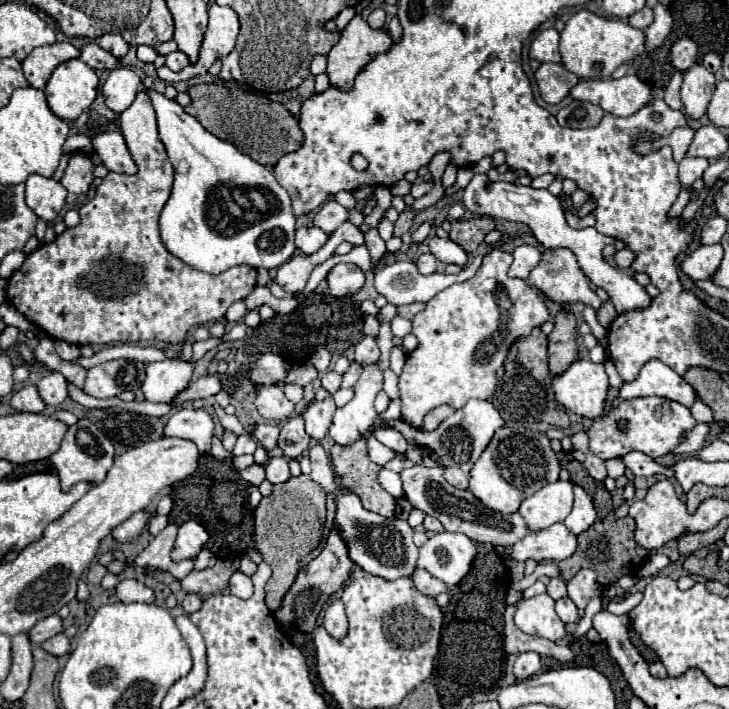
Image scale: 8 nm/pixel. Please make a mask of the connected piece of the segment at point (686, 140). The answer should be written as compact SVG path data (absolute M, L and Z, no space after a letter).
M677 127L671 131L671 135L665 141L673 149L673 159L679 163L685 157L689 143L693 141L693 129L691 127Z

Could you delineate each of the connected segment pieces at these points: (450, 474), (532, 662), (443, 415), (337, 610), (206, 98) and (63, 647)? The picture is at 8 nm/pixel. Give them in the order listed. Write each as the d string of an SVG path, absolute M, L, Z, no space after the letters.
M445 467L445 479L457 489L469 487L469 475L465 475L459 467Z
M521 653L517 655L515 659L515 667L513 667L513 673L515 677L521 681L521 679L529 679L533 677L535 673L541 671L541 659L537 653Z
M449 405L435 407L433 411L429 411L429 413L425 415L423 429L425 429L425 431L433 431L433 429L437 429L437 427L439 427L439 423L441 423L443 419L447 419L447 417L449 417L453 411L455 411L455 409L453 409L453 407L449 407Z
M333 599L325 611L323 617L323 625L327 629L327 633L335 639L345 637L347 631L347 615L345 615L345 607L341 603L341 599Z
M195 85L189 89L193 103L185 107L209 133L233 143L241 153L257 159L257 163L275 167L277 161L293 153L303 143L303 131L299 121L279 103L259 97L251 91L245 91L239 85Z
M59 633L59 635L55 635L53 639L47 639L41 647L45 649L45 651L49 651L51 655L55 655L55 657L61 657L61 655L67 655L69 653L69 639L63 635L63 633Z

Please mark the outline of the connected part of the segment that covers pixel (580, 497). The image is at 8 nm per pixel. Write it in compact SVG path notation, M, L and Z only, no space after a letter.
M575 485L573 493L575 493L575 505L573 505L573 511L567 515L567 519L563 523L571 533L579 535L579 533L587 531L595 523L597 513L595 513L591 497L583 491L583 487Z

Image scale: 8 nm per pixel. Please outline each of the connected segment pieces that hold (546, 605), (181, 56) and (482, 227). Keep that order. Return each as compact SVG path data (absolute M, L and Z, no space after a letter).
M549 595L523 599L515 613L515 625L527 635L539 635L549 641L559 641L567 635L565 623L557 617L555 601Z
M175 51L175 53L169 53L167 55L167 61L165 61L165 65L171 69L171 71L181 71L181 69L185 69L187 65L189 65L189 59L187 59L187 55L185 53L181 53L181 51Z
M473 217L469 221L453 221L453 229L451 229L449 237L455 243L459 243L461 247L465 247L467 253L471 253L485 239L485 235L493 229L495 229L495 219L491 219L491 217Z

